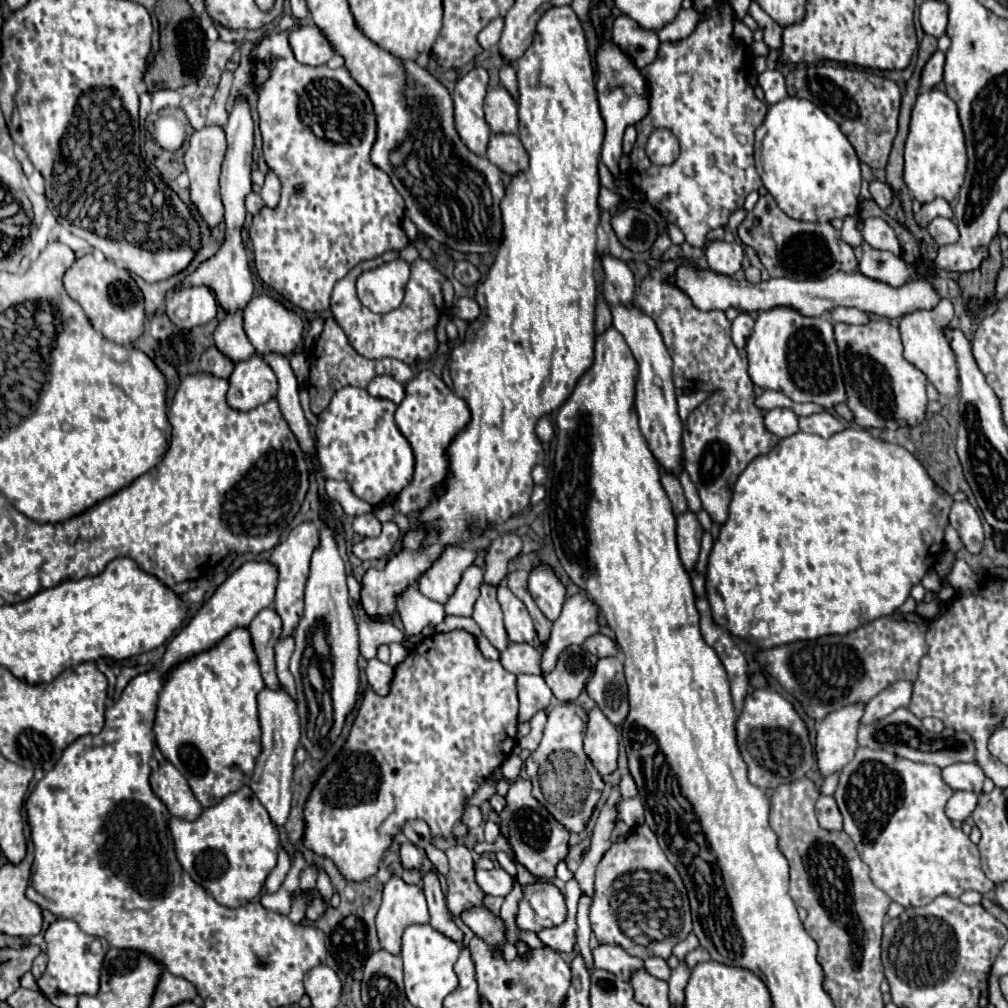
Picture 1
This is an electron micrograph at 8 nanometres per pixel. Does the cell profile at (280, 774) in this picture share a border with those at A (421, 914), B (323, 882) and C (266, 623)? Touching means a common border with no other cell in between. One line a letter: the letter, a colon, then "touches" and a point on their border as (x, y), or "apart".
A: apart
B: apart
C: touches (272, 689)

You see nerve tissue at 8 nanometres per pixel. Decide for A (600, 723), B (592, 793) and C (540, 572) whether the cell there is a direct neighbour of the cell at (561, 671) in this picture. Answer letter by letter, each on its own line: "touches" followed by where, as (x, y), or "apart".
A: apart
B: touches (565, 702)
C: apart

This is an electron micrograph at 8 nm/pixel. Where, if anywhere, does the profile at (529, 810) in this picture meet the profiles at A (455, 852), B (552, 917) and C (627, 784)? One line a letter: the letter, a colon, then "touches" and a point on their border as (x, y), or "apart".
A: apart
B: touches (544, 881)
C: apart

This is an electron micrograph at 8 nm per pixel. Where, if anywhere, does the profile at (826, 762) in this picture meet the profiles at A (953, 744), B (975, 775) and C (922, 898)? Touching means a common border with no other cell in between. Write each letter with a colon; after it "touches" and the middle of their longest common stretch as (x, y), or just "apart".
A: touches (856, 736)
B: apart
C: touches (849, 761)

